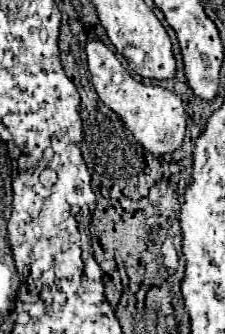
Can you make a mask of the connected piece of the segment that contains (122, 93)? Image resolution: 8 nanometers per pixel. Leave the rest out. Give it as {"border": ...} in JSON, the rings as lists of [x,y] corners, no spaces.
{"border":[[[87,42],[87,62],[91,72],[91,82],[101,98],[101,102],[111,108],[123,124],[131,130],[133,138],[153,156],[163,156],[175,152],[183,144],[187,116],[183,110],[181,96],[161,88],[137,82],[117,60],[117,56],[103,42]]]}

